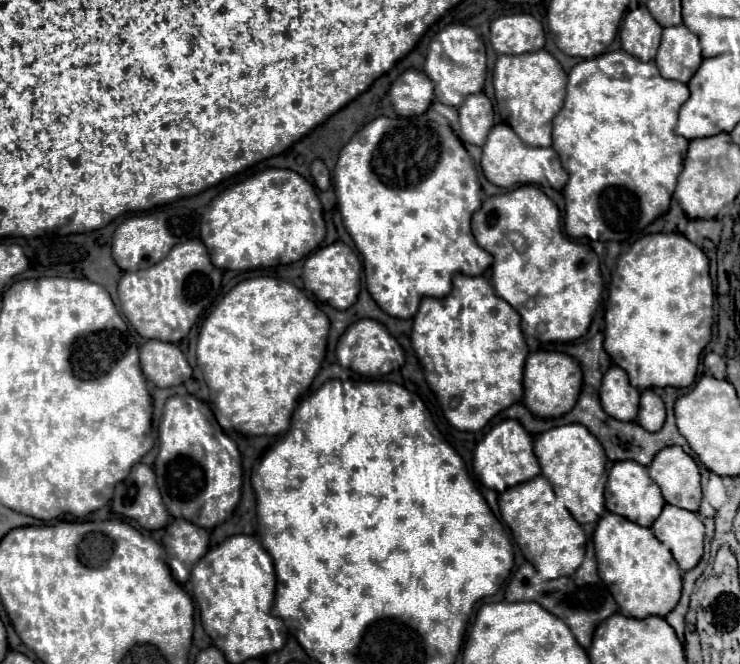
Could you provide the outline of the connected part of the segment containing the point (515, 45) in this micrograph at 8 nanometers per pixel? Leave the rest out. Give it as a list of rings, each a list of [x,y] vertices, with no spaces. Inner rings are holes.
[[[530,14],[496,18],[490,26],[490,42],[498,54],[526,54],[544,48],[542,24]]]

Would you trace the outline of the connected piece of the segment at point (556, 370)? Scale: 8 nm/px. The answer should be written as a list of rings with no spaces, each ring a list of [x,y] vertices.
[[[542,350],[528,354],[524,368],[524,406],[534,416],[548,418],[564,416],[574,408],[580,390],[582,390],[582,370],[572,356],[564,352],[542,352]]]

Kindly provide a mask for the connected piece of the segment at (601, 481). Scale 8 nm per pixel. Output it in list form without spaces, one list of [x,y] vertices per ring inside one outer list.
[[[566,424],[536,436],[534,454],[540,462],[542,476],[552,484],[556,496],[564,500],[564,506],[570,510],[578,524],[598,522],[598,518],[606,512],[604,490],[608,472],[613,466],[600,442],[588,432],[582,424]]]

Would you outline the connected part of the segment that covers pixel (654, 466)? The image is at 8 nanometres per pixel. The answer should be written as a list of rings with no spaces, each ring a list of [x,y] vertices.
[[[680,446],[660,450],[648,466],[648,474],[660,486],[666,504],[698,512],[702,500],[700,470]]]

